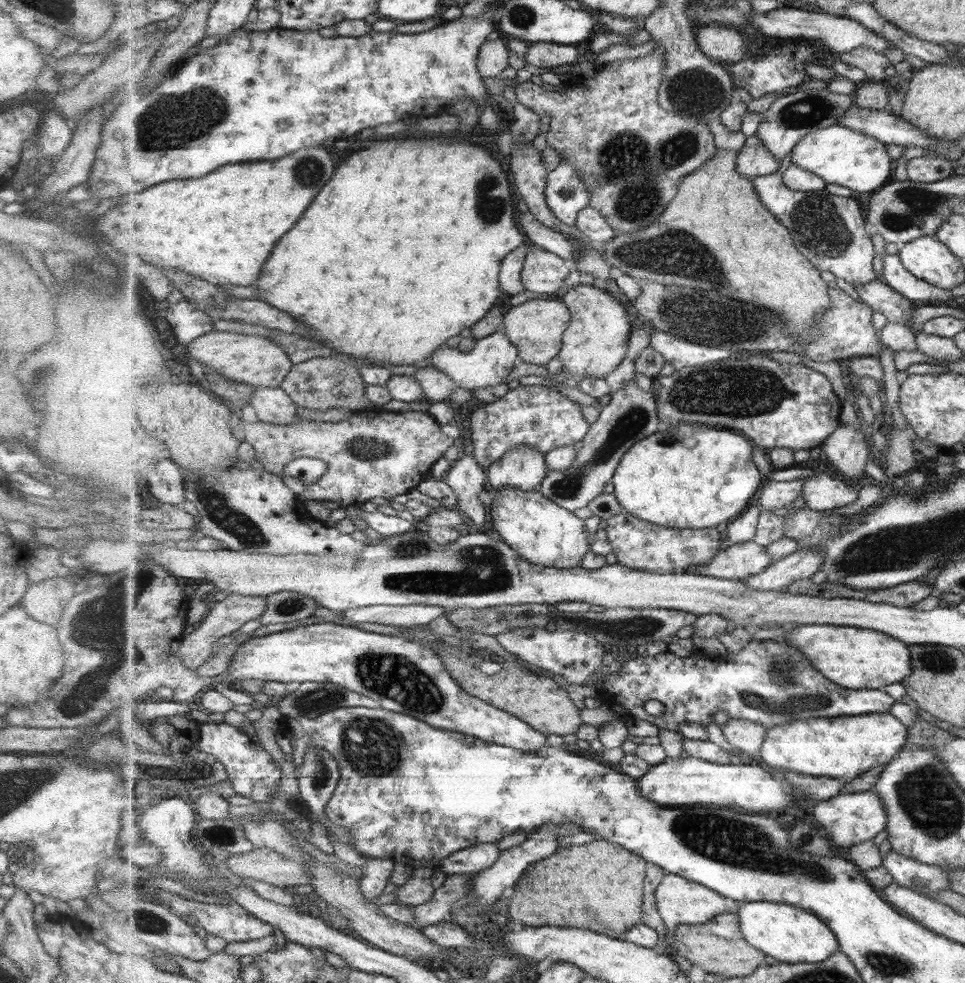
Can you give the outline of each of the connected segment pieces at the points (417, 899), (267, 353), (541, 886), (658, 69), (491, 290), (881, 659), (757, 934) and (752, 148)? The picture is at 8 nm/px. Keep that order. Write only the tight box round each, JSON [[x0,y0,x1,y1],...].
[[395,868,436,908],[184,331,294,388],[509,838,648,939],[514,48,718,234],[254,135,528,369],[782,624,914,691],[738,901,841,963],[738,135,781,177]]

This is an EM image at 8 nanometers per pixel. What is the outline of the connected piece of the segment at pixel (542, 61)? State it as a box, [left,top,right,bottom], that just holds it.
[525,43,581,68]

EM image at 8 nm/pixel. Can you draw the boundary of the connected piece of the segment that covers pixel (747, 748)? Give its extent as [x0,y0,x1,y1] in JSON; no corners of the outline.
[721,718,768,756]

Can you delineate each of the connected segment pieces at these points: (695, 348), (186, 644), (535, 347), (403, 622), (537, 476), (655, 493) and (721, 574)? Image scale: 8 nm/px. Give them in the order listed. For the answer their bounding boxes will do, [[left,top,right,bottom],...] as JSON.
[[651,329,736,369],[179,594,267,671],[504,297,572,364],[343,604,449,628],[488,444,549,491],[612,422,766,530],[692,540,773,580]]

